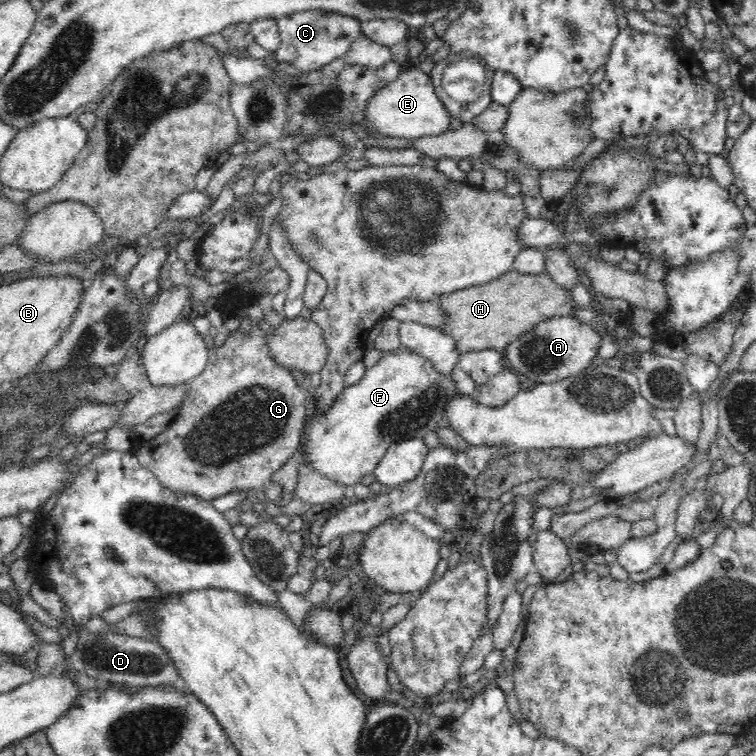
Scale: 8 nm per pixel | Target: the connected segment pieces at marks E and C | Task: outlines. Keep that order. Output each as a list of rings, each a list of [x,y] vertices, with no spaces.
[[[405,69],[390,84],[382,86],[372,98],[366,100],[364,108],[364,126],[372,132],[393,137],[405,137],[407,139],[420,138],[426,134],[440,134],[448,130],[450,115],[440,101],[432,79],[419,69]]]
[[[324,9],[295,12],[277,19],[277,25],[280,31],[280,46],[274,50],[276,60],[278,63],[289,63],[293,69],[306,76],[344,58],[351,44],[362,35],[360,20]]]

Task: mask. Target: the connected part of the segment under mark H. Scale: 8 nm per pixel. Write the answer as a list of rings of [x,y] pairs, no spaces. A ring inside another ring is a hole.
[[[514,268],[490,282],[440,294],[433,302],[444,313],[444,324],[440,324],[438,330],[454,339],[459,355],[484,349],[502,351],[522,332],[532,330],[540,320],[572,315],[572,306],[576,306],[570,291],[558,287],[547,273],[520,274]]]

